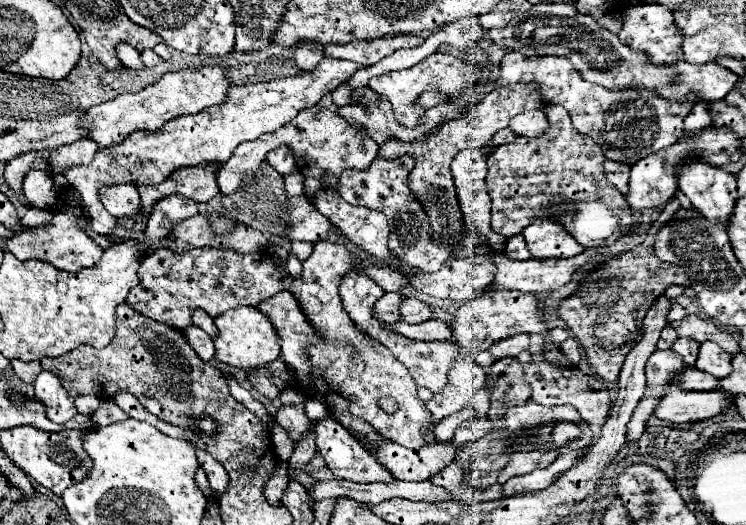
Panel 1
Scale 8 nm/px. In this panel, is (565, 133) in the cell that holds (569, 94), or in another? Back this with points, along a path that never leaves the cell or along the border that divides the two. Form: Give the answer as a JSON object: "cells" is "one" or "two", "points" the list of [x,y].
{"cells":"two","points":[[546,105],[564,106],[571,117],[576,131],[589,136],[589,138],[592,138],[599,144],[603,149],[606,159]]}

